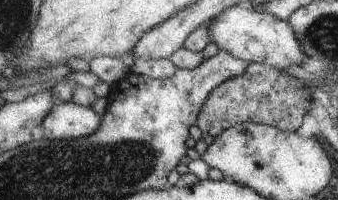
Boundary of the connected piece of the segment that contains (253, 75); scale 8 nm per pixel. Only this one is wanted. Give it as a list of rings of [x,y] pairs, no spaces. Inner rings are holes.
[[[251,62],[241,75],[220,83],[211,91],[198,113],[195,125],[204,136],[213,137],[228,127],[245,122],[267,124],[284,132],[295,132],[301,127],[303,116],[310,109],[309,99],[312,90],[305,82],[297,93],[293,93],[289,81],[294,77],[294,73],[290,71]]]

